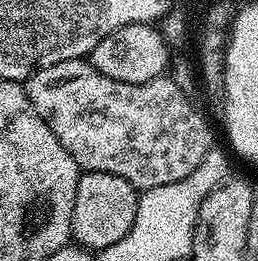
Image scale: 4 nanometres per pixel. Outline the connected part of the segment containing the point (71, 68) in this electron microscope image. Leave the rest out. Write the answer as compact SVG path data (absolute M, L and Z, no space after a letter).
M85 59L65 60L56 62L56 66L36 70L26 77L24 87L32 106L36 106L36 114L48 122L60 146L72 154L82 172L116 174L116 178L124 178L124 182L139 190L168 186L168 182L188 178L215 143L209 122L186 97L189 96L187 89L176 86L174 79L166 74L152 82L129 84L116 82L116 78L104 78L104 74Z

